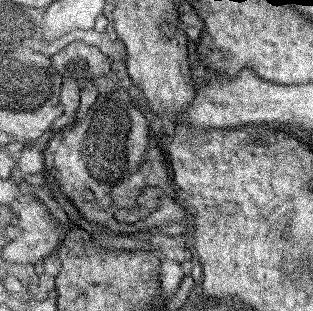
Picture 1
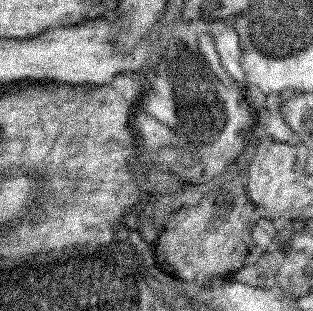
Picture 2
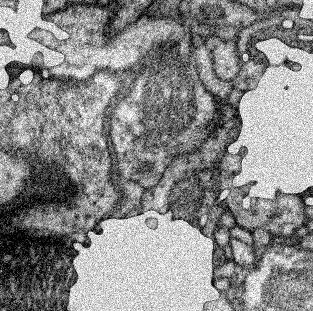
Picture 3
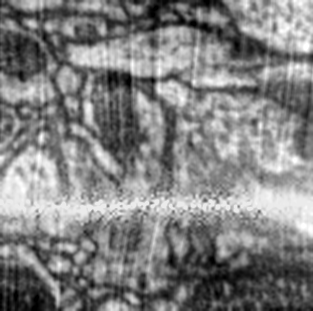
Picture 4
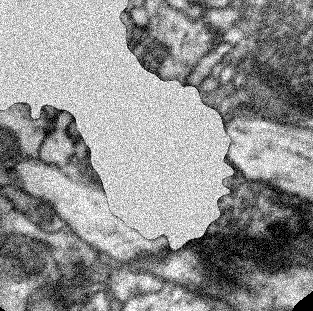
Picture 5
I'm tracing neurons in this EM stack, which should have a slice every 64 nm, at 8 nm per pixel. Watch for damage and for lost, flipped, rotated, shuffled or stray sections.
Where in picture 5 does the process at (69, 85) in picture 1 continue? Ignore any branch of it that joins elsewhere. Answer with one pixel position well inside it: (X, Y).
(59, 148)

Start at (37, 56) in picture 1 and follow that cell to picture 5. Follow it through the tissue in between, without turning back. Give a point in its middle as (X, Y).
(1, 133)

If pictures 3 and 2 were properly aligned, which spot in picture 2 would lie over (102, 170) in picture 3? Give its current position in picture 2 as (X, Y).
(126, 161)

